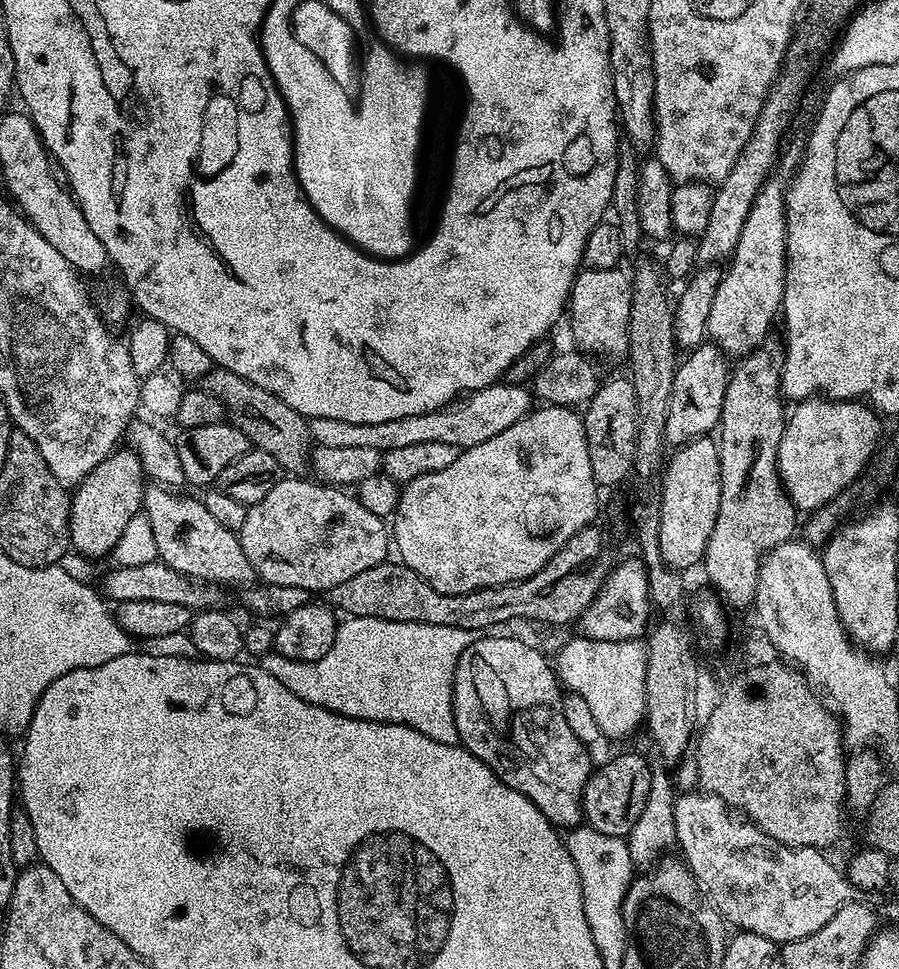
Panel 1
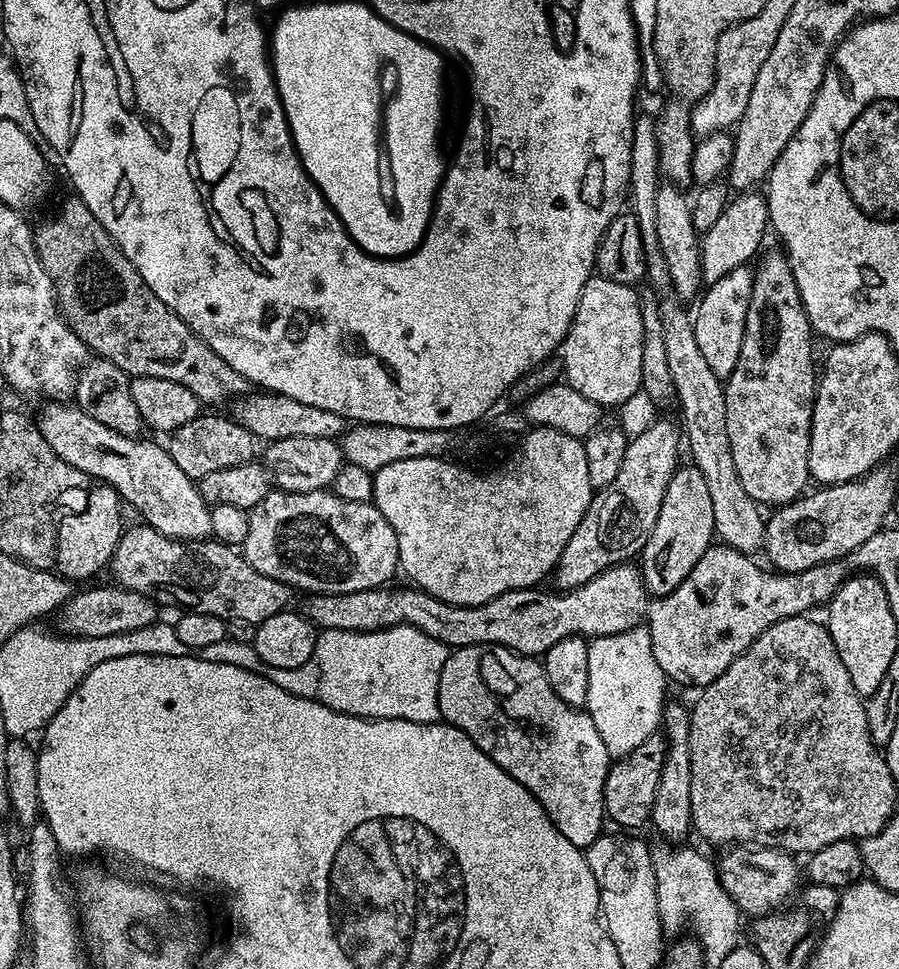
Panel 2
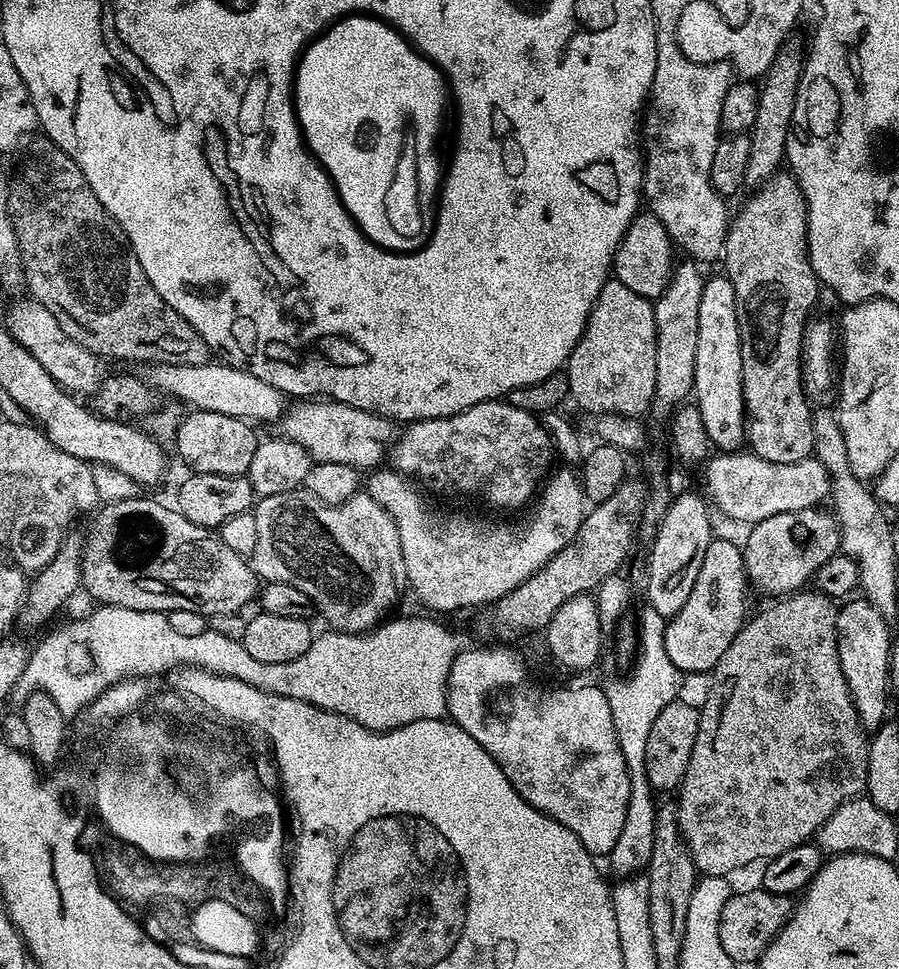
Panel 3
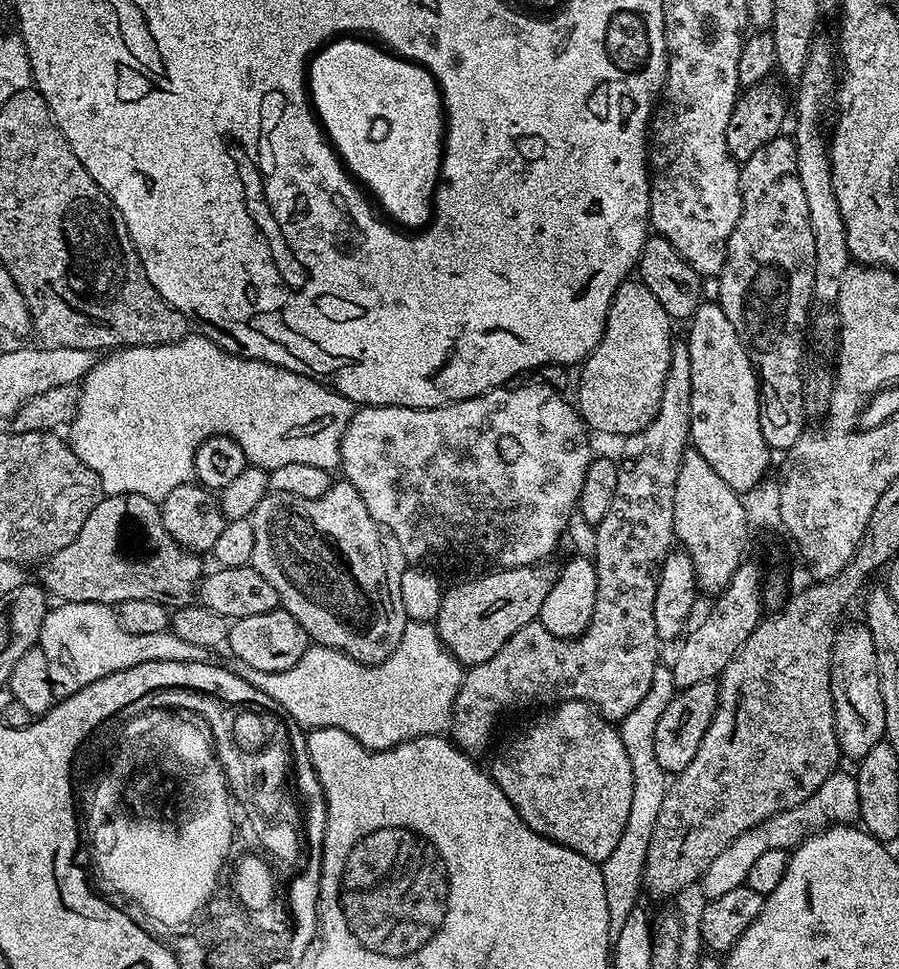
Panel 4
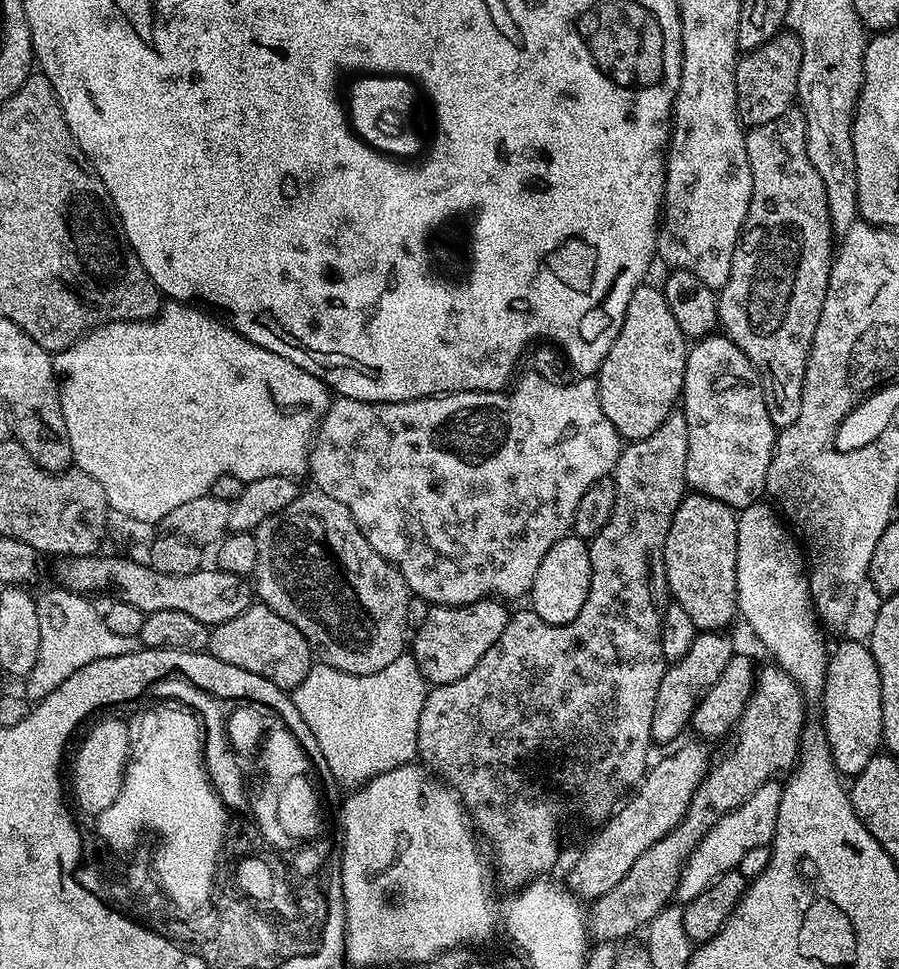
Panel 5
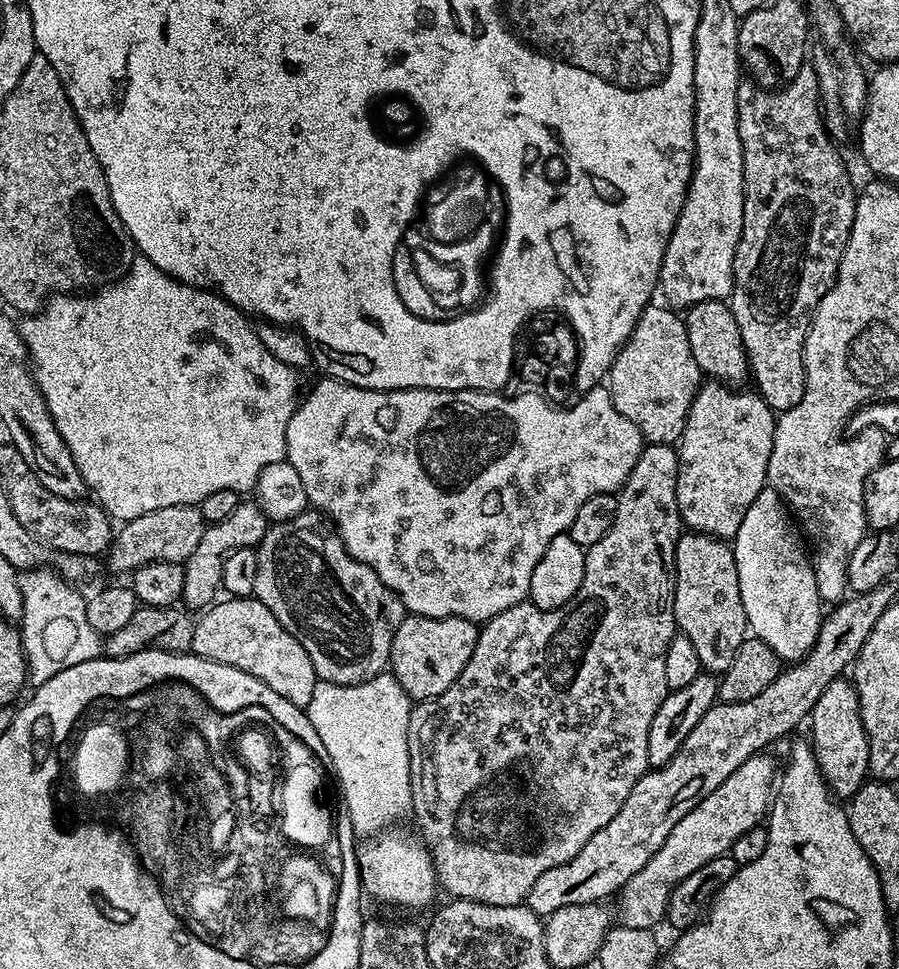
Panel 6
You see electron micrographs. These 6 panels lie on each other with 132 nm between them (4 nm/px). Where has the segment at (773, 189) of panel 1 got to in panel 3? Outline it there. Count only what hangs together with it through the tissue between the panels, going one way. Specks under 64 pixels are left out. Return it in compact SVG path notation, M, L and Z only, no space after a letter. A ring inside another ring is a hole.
M719 274L705 279L702 302L698 306L698 358L694 362L694 403L698 414L702 414L702 426L706 426L709 445L721 453L732 453L743 449L746 444L746 413L742 390L742 346L738 310L734 298L734 286L727 275Z

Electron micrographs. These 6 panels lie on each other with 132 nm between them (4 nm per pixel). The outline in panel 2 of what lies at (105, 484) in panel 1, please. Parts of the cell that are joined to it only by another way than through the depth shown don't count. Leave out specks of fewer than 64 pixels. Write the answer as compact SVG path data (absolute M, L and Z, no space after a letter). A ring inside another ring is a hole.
M107 486L94 488L87 493L89 496L88 501L84 504L84 509L81 512L70 513L65 520L61 519L56 530L54 568L69 582L88 580L91 576L98 575L103 568L105 571L111 565L112 555L120 541L122 531L120 496L113 488Z

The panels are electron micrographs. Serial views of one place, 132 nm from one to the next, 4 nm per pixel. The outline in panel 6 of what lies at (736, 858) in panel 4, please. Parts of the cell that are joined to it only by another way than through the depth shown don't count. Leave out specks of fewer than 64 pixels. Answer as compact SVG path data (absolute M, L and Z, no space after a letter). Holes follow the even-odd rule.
M757 754L746 758L746 762L742 762L742 766L738 766L738 770L734 770L734 774L730 774L730 778L726 778L726 782L722 782L722 786L718 786L718 790L714 790L714 794L706 794L706 798L702 798L702 802L698 802L698 806L694 810L690 810L690 814L686 814L686 818L682 818L682 822L678 822L678 826L674 826L674 830L670 830L670 834L666 834L666 842L662 842L662 846L658 846L654 858L650 858L650 862L646 862L646 866L642 866L642 870L638 870L638 874L634 874L634 878L630 878L630 882L626 882L620 889L618 893L618 901L620 900L619 923L637 930L648 928L652 930L656 928L655 924L663 925L668 915L668 899L674 886L678 886L678 882L682 882L682 878L694 874L694 870L706 866L706 862L731 853L734 842L738 842L738 838L742 838L742 834L746 834L746 830L757 827L767 817L777 776L778 764L776 768L775 762L768 757L768 754Z

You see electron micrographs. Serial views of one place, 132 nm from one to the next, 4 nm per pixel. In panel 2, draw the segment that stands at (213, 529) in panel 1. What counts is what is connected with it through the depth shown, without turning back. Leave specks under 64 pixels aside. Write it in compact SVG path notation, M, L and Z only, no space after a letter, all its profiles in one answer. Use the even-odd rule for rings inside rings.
M48 402L38 415L42 438L70 466L82 470L93 481L103 482L119 494L121 501L137 512L139 519L172 540L203 540L211 537L211 507L192 480L170 458L163 443L118 434L102 422L94 422L78 406L68 402Z

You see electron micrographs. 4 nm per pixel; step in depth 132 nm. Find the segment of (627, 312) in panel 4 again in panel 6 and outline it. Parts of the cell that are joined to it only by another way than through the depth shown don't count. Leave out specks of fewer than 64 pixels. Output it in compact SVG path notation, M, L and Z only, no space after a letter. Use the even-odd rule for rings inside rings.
M650 302L642 310L632 337L614 358L606 387L618 414L630 418L647 443L675 445L684 432L690 406L701 390L702 373L690 351L683 319L671 307L656 303Z

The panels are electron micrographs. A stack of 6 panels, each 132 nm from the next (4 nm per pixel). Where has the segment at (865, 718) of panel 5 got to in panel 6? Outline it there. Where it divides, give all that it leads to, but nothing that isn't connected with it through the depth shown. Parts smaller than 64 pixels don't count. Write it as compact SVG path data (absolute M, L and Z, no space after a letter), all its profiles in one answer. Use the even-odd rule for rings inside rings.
M851 679L835 680L830 682L830 686L826 686L826 690L822 690L822 698L818 698L818 702L814 702L812 707L811 724L810 743L820 773L837 797L850 798L870 776L868 771L870 746L866 738L866 730L862 726L856 685Z

